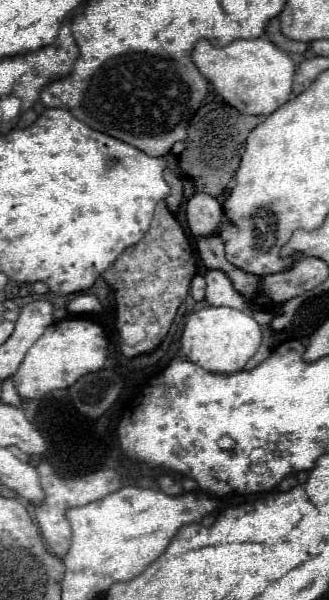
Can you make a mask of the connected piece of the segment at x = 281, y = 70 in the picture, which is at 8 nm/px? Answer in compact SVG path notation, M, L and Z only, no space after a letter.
M265 37L237 39L227 47L213 47L207 39L201 39L195 45L191 57L201 75L213 85L217 95L221 95L231 107L245 115L269 115L285 105L291 97L295 65L283 49Z

